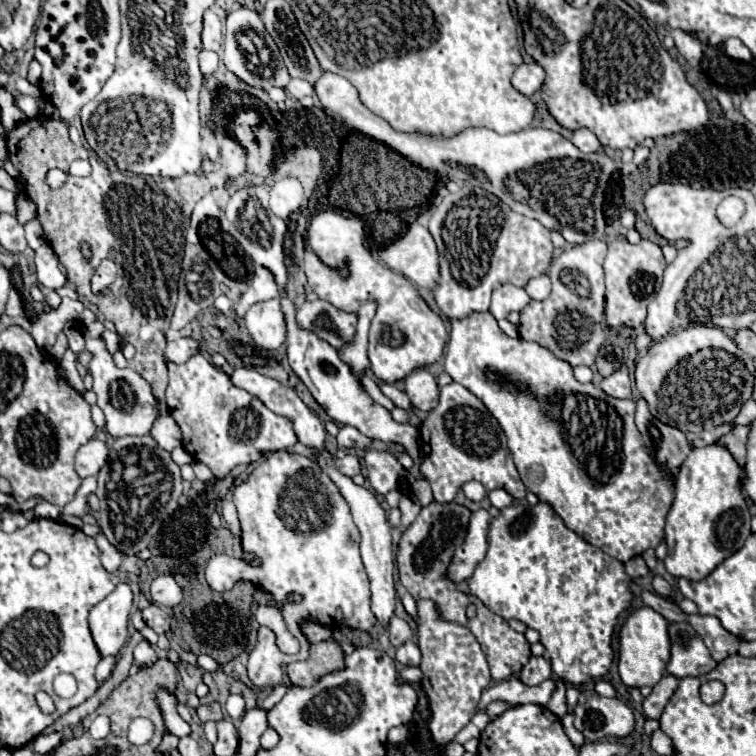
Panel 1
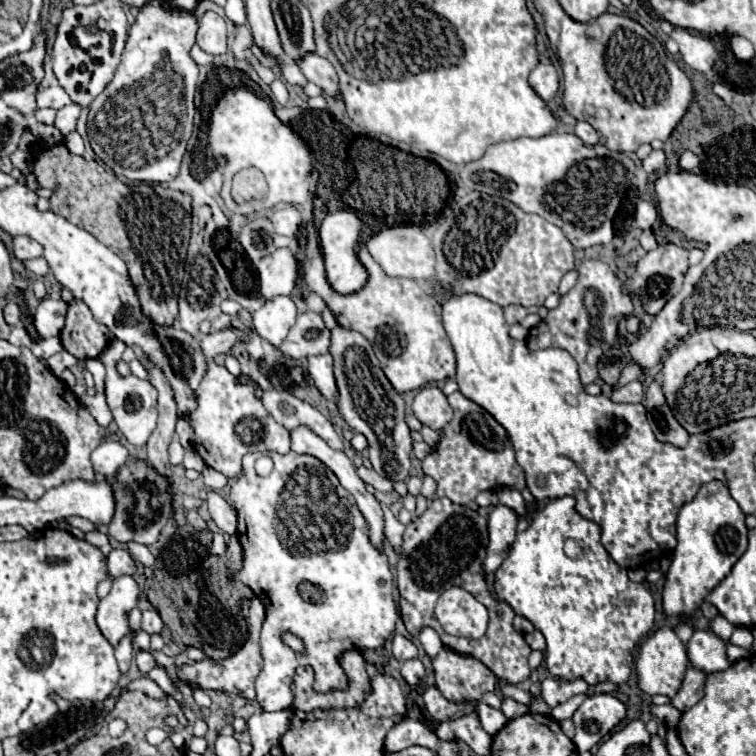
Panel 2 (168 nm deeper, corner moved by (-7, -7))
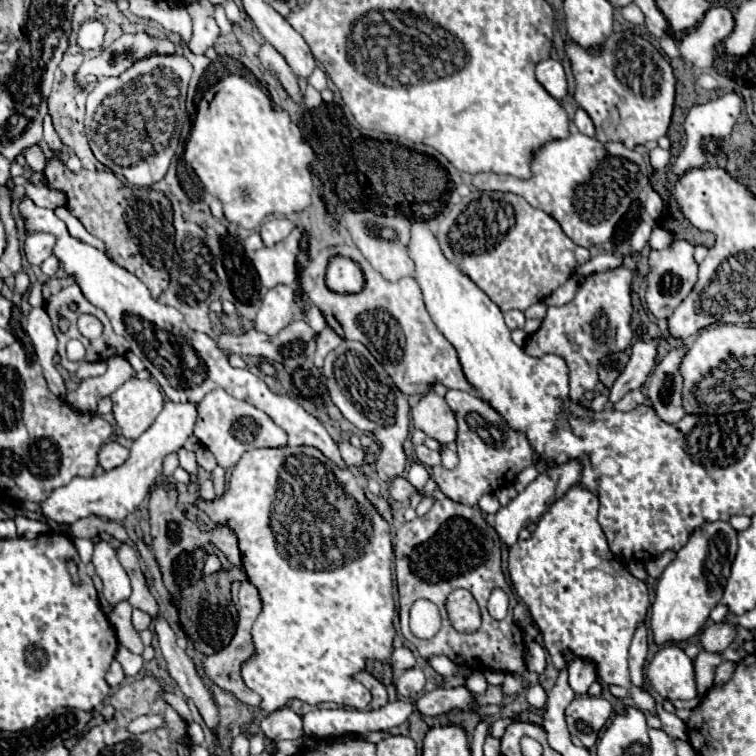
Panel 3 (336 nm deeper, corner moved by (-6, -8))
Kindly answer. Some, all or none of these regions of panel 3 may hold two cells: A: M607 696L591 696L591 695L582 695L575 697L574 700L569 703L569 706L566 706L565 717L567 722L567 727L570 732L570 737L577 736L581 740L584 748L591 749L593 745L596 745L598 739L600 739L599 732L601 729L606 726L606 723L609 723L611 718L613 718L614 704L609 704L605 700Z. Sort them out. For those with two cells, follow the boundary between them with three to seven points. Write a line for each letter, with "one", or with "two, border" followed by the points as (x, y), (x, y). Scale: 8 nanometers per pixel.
A: one

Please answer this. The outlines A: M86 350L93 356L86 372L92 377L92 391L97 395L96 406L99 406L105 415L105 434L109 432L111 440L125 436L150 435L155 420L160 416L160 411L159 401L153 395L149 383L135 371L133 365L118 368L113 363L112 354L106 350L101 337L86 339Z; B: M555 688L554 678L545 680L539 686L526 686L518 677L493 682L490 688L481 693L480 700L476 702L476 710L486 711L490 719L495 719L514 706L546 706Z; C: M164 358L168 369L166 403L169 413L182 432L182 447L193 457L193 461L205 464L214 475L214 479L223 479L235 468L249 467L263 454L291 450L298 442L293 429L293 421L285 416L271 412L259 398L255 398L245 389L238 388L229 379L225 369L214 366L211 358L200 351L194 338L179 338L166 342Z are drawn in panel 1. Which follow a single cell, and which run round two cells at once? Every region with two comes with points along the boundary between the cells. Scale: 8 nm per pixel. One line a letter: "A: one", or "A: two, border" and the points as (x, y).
A: one
B: two, border (511, 706), (506, 701), (499, 699), (492, 701), (485, 708), (486, 710)
C: two, border (200, 352), (191, 355), (184, 362), (166, 361)

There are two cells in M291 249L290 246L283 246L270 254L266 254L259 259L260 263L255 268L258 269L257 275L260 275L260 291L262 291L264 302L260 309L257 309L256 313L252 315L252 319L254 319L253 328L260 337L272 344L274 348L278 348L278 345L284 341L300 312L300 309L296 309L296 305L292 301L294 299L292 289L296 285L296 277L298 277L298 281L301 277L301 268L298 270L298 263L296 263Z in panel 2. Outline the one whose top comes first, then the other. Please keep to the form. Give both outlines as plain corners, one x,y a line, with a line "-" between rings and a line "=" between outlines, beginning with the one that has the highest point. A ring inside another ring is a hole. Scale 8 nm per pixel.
283,246
260,258
257,275
260,275
260,291
264,300
276,295
292,296
296,277
301,277
301,268
290,251
292,247
=
276,295
264,300
260,309
252,315
256,333
274,348
284,341
297,320
300,309
296,309
293,299
292,296

